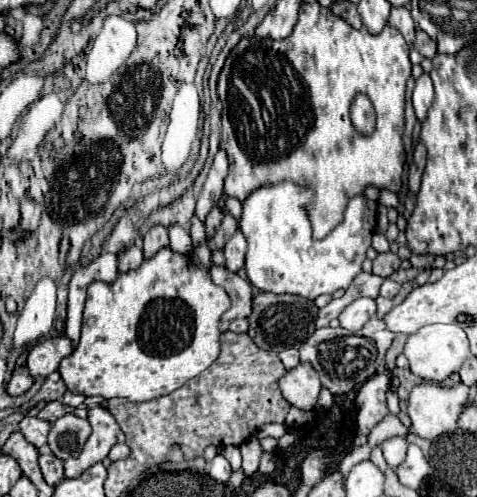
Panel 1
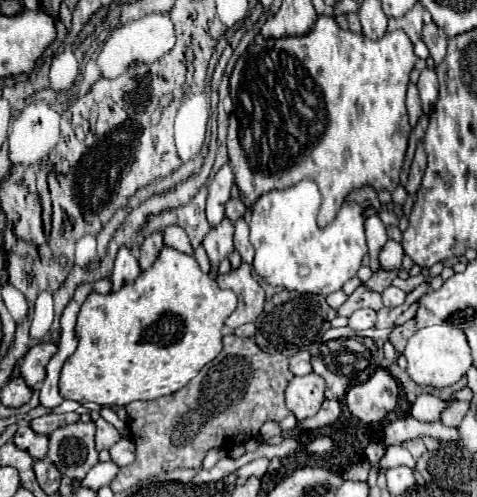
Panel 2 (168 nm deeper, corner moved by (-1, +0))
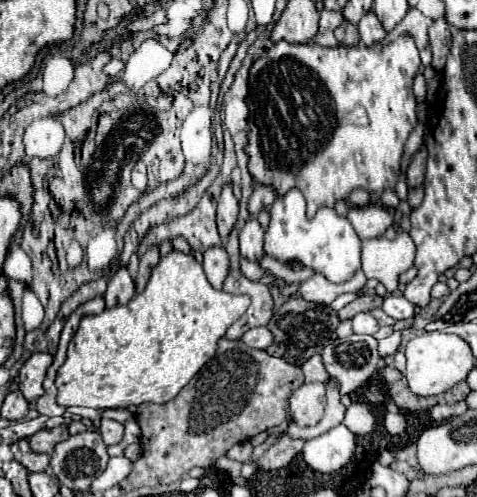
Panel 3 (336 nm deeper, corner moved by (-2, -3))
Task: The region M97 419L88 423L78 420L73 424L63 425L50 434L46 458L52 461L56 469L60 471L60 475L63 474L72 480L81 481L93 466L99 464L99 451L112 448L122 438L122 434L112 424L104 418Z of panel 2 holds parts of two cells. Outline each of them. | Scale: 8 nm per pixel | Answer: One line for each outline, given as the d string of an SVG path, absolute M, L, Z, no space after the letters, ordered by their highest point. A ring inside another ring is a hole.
M97 418L95 421L96 434L95 444L98 451L112 448L120 438L122 434L112 424L108 423L104 418Z
M94 420L63 425L50 434L46 458L52 461L60 475L81 481L93 466L99 464L95 434Z

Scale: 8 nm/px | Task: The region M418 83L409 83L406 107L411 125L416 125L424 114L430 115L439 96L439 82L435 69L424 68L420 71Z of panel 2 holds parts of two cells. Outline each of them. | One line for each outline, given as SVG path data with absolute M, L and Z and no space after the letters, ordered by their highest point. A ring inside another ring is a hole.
M424 68L420 71L419 78L417 87L422 101L423 114L430 115L439 96L439 82L435 69Z
M409 83L407 88L406 107L411 125L416 125L423 115L422 101L420 99L417 84Z

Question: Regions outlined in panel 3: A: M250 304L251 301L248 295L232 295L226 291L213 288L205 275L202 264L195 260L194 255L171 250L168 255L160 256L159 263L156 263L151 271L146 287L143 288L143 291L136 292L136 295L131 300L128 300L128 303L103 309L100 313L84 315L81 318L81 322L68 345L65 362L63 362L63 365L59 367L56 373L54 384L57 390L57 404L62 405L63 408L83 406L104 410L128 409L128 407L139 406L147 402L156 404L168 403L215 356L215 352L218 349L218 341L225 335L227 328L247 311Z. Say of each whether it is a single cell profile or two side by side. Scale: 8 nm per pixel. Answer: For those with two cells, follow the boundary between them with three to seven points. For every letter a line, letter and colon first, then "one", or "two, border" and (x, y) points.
A: one

